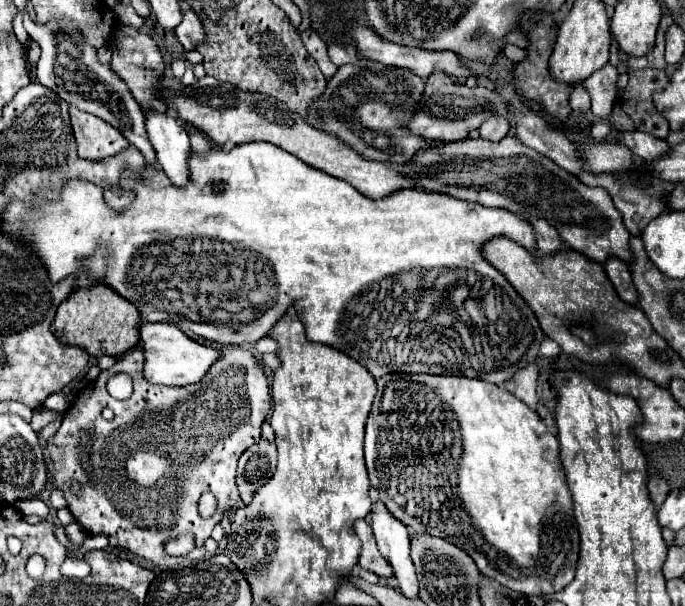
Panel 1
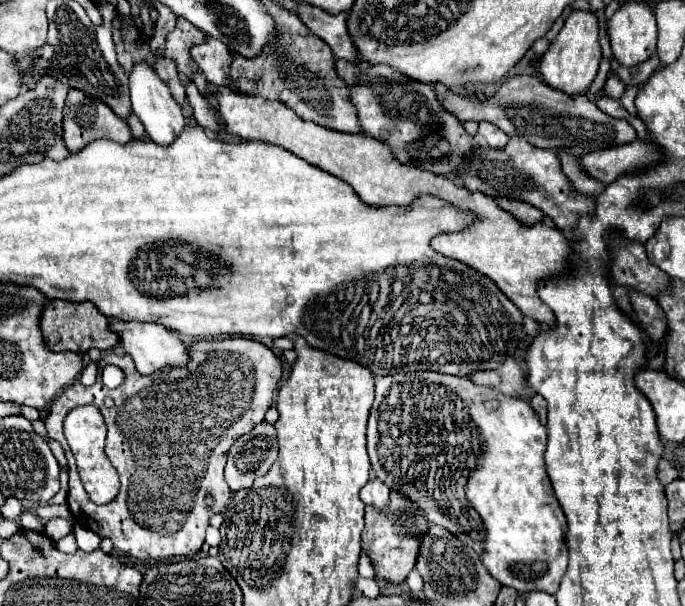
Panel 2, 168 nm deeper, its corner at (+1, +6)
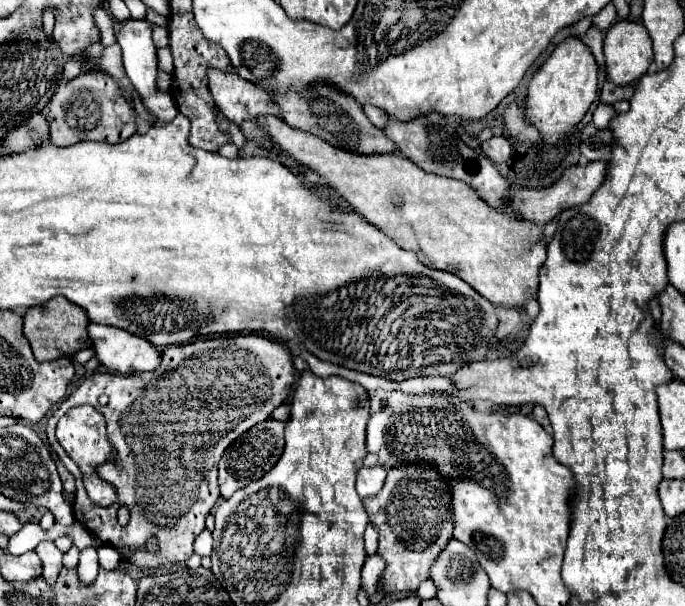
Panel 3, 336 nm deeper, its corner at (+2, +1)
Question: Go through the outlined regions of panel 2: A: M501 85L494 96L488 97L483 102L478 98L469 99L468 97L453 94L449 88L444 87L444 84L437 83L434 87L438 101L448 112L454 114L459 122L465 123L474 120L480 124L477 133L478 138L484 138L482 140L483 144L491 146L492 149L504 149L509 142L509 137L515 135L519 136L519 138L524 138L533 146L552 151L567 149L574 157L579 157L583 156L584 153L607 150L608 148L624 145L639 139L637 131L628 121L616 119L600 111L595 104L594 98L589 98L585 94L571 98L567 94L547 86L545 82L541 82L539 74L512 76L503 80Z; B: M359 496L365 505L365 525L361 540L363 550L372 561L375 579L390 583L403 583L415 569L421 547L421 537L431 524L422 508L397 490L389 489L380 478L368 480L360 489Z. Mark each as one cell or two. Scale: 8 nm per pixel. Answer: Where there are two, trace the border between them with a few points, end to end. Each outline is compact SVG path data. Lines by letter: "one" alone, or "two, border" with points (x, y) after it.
A: two, border (479, 123), (482, 120), (487, 120), (497, 125), (508, 137)
B: two, border (390, 489), (388, 492), (388, 503), (385, 508), (377, 508), (370, 504), (365, 505)

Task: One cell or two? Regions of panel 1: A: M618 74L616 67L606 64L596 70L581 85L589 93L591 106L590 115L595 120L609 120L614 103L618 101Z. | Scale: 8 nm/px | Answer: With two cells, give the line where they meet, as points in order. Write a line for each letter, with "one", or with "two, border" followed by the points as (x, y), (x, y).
A: one

